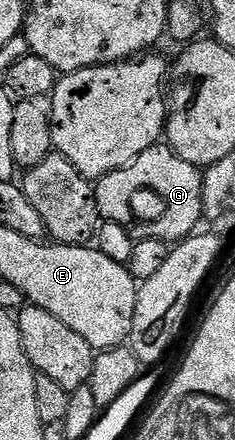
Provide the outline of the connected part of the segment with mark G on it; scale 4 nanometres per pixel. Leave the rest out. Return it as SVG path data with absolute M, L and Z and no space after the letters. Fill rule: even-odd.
M166 143L145 150L128 168L113 170L95 184L100 217L125 226L136 240L157 238L168 242L187 239L196 231L203 215L203 172L185 162Z

